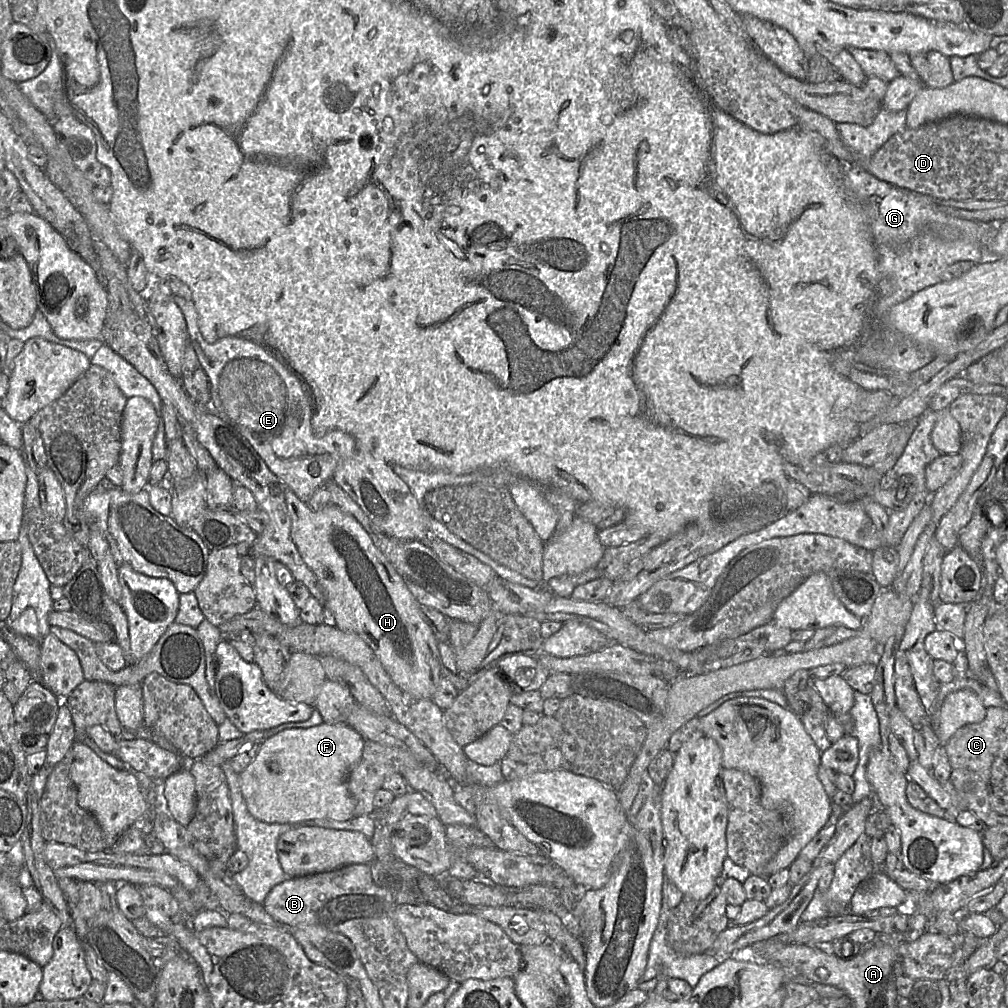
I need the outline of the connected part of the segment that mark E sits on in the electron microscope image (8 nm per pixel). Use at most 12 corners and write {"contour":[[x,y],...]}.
{"contour":[[174,300],[209,379],[207,411],[239,427],[308,503],[357,450],[315,435],[302,379],[239,336],[207,342]]}

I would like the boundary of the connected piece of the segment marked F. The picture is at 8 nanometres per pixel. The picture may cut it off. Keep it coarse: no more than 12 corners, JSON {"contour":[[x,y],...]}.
{"contour":[[288,729],[240,774],[249,812],[282,824],[353,818],[363,736]]}

